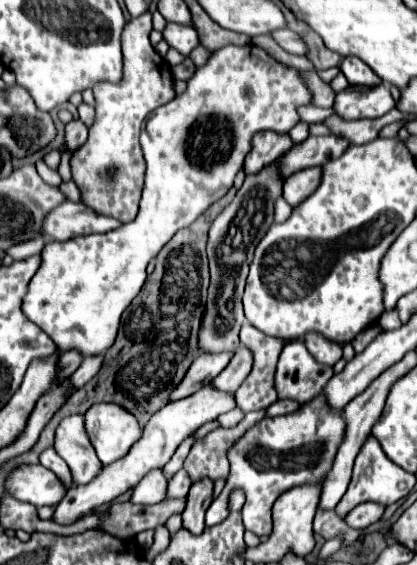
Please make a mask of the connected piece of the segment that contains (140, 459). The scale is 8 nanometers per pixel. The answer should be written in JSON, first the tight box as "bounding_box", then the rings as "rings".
{"bounding_box":[54,384,236,524],"rings":[[[206,384],[204,388],[200,388],[198,392],[194,392],[188,398],[166,404],[164,408],[160,408],[160,412],[154,412],[154,416],[144,426],[144,432],[142,432],[140,440],[130,448],[130,452],[128,452],[128,456],[124,456],[124,460],[116,460],[116,462],[104,466],[94,480],[90,480],[88,484],[74,484],[66,492],[64,500],[58,504],[56,512],[54,512],[54,520],[60,522],[60,524],[72,524],[84,512],[88,514],[92,508],[98,508],[100,504],[112,502],[116,496],[120,496],[126,490],[134,488],[150,470],[162,468],[172,458],[178,444],[188,434],[196,432],[202,424],[206,424],[210,420],[216,420],[220,414],[230,412],[232,408],[236,408],[234,394],[232,392],[220,392],[218,388],[212,388],[212,384]]]}

